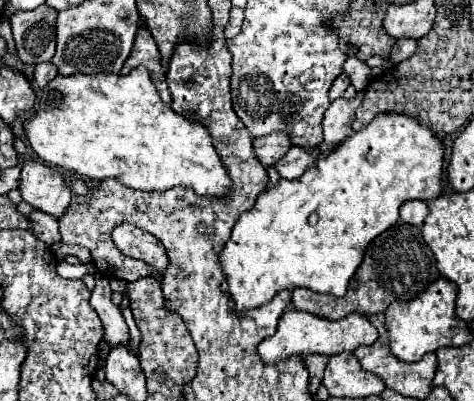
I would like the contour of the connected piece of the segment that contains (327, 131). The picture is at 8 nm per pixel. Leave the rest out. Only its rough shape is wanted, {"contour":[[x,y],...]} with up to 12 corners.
{"contour":[[340,97],[324,113],[326,143],[340,143],[352,133],[356,109],[364,99]]}

